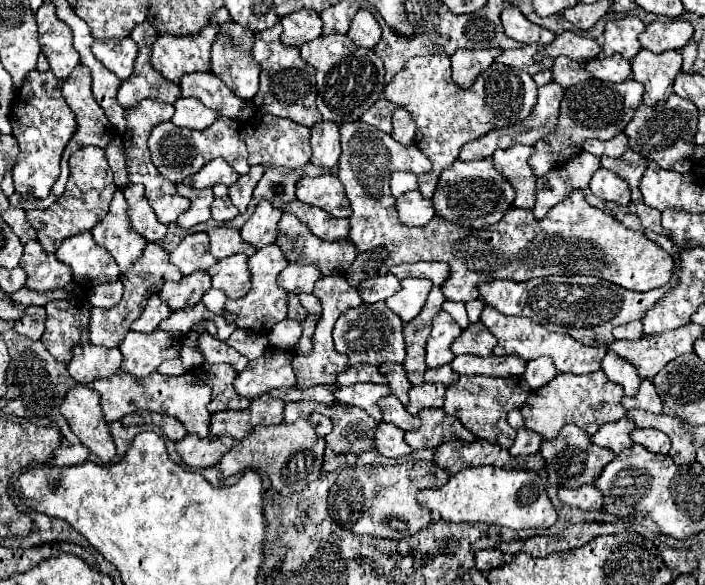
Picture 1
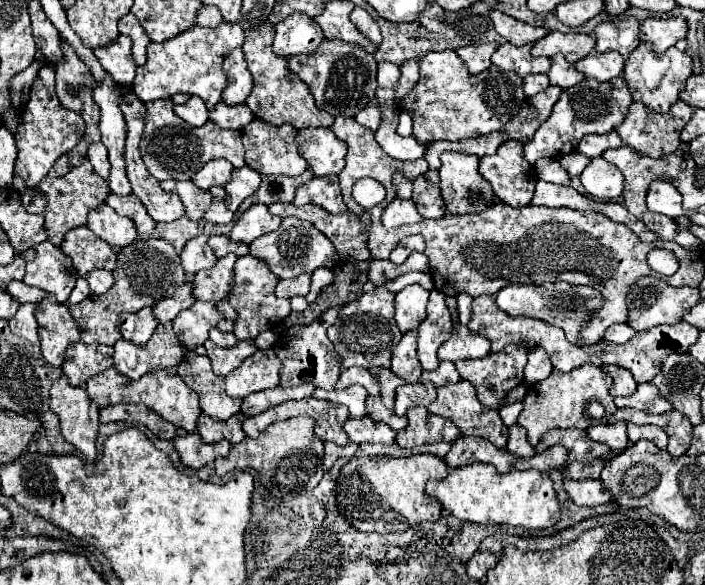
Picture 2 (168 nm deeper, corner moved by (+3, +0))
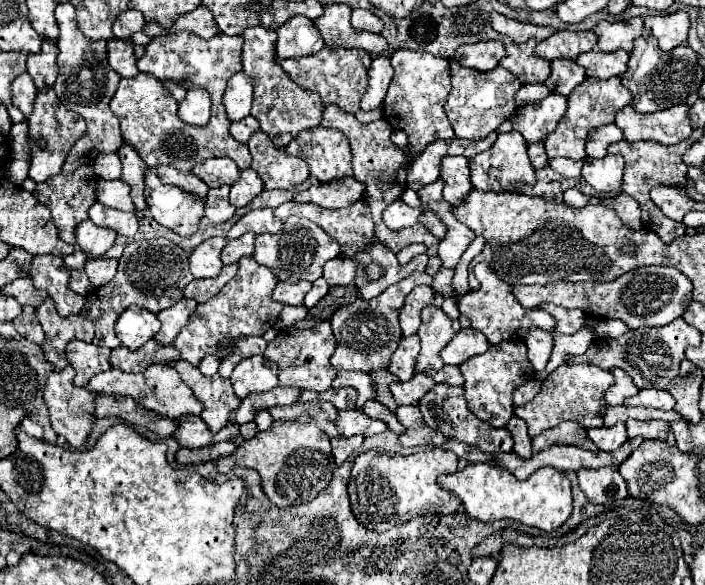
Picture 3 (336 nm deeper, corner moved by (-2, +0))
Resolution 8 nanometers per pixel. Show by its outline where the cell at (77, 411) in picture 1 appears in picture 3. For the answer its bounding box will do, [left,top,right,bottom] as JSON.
[43,365,95,447]

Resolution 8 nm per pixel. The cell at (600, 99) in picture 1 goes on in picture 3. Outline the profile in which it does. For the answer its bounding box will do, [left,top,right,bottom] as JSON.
[545,77,633,161]

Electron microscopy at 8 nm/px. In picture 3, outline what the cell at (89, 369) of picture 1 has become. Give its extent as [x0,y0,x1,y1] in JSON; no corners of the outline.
[67,341,111,387]

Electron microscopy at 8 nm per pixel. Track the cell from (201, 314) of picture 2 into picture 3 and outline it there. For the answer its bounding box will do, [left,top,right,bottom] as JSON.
[173,257,283,367]

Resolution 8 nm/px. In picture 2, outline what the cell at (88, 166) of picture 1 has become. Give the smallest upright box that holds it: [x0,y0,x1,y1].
[40,155,110,245]

